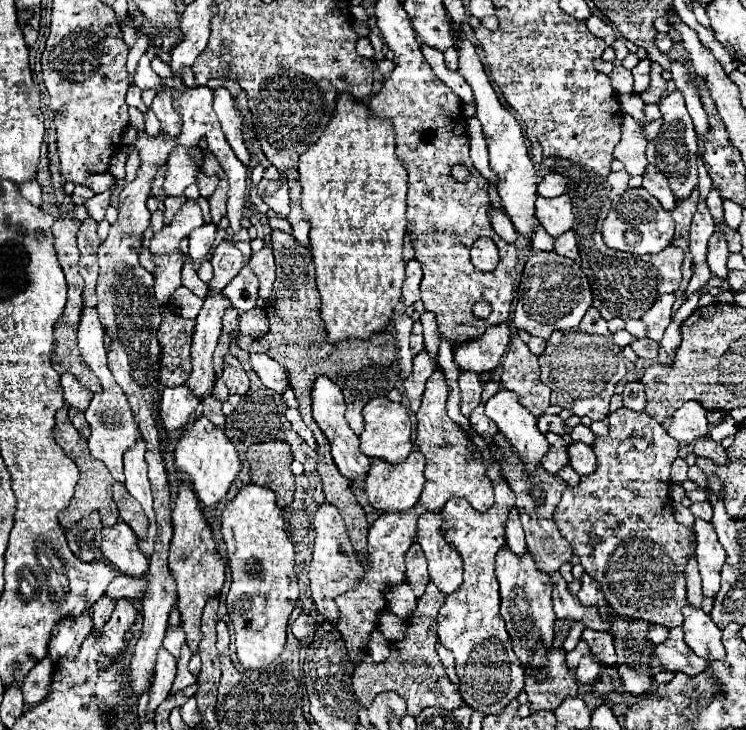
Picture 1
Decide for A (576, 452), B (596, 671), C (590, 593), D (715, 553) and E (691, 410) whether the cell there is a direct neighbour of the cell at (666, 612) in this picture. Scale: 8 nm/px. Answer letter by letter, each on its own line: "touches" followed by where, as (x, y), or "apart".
A: touches (595, 462)
B: apart
C: touches (600, 588)
D: touches (693, 542)
E: touches (672, 436)

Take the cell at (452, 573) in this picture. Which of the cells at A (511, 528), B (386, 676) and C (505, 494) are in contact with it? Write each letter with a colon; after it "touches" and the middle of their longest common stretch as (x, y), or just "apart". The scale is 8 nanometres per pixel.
A: apart
B: touches (438, 587)
C: touches (460, 558)

